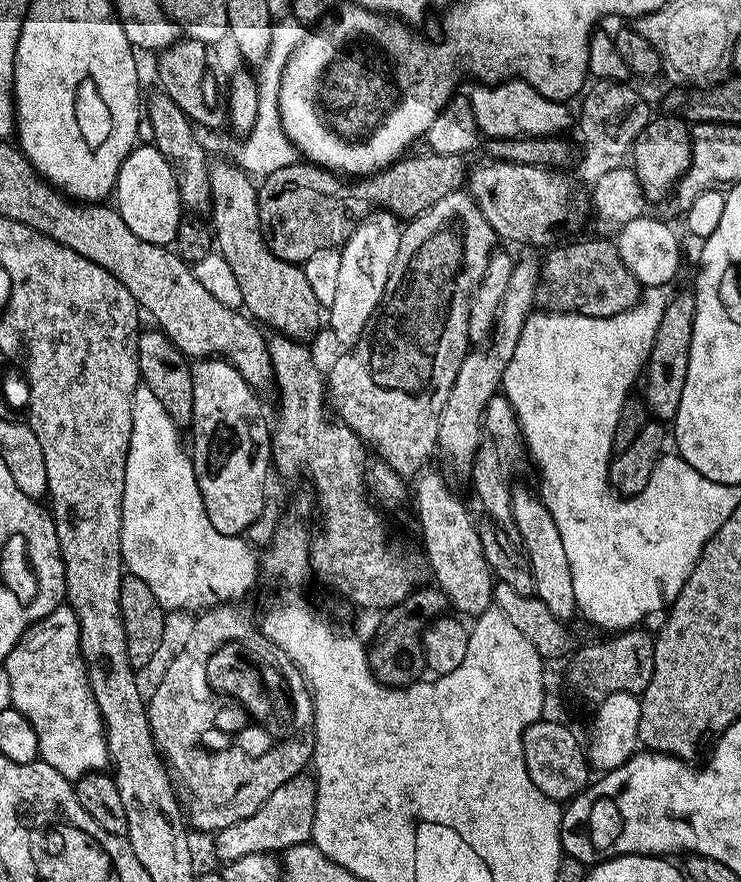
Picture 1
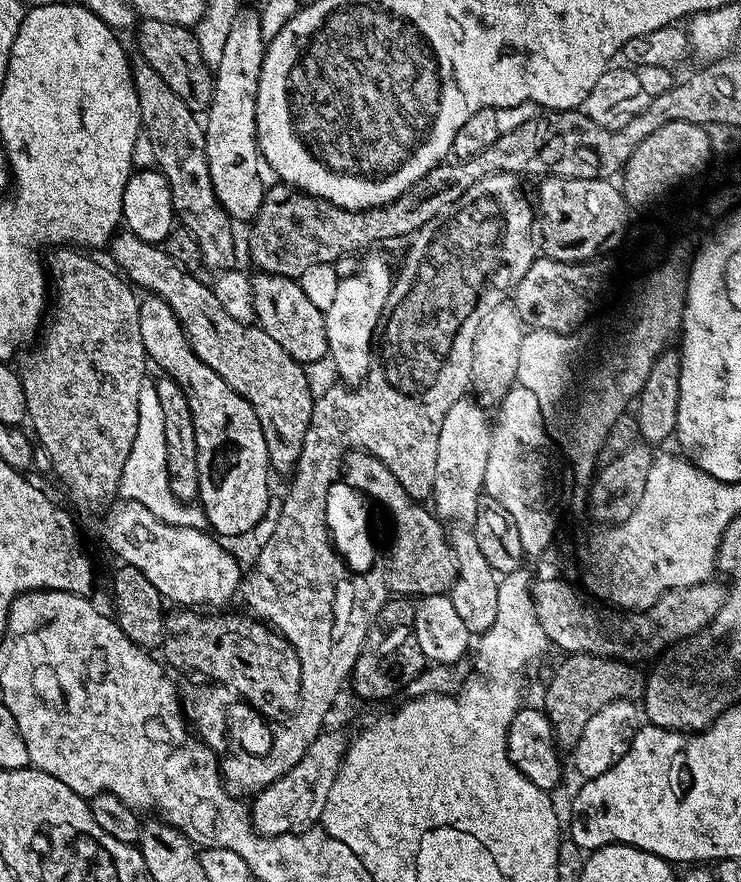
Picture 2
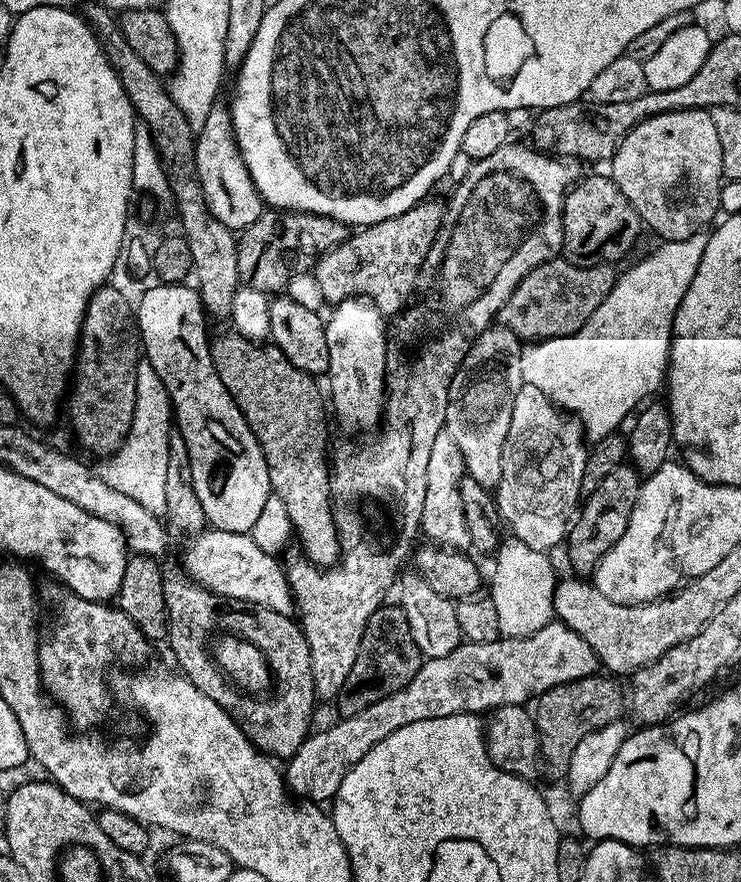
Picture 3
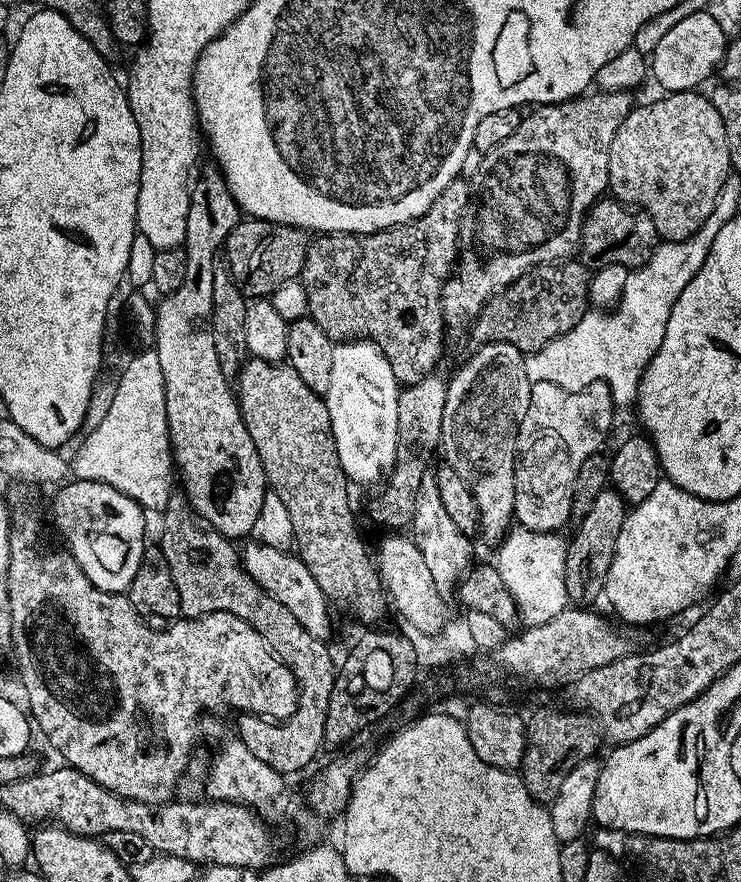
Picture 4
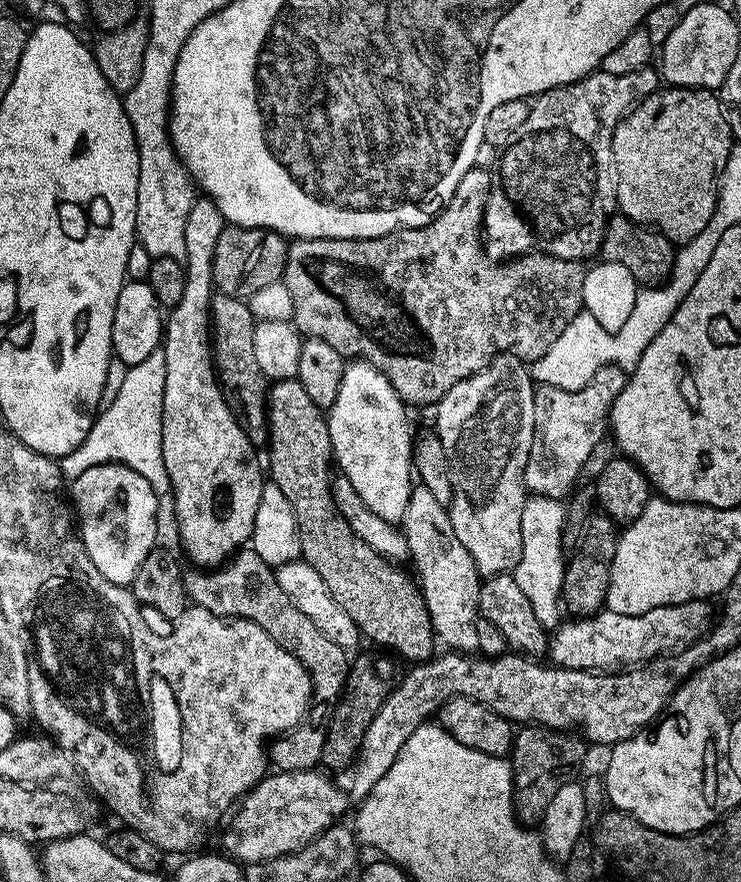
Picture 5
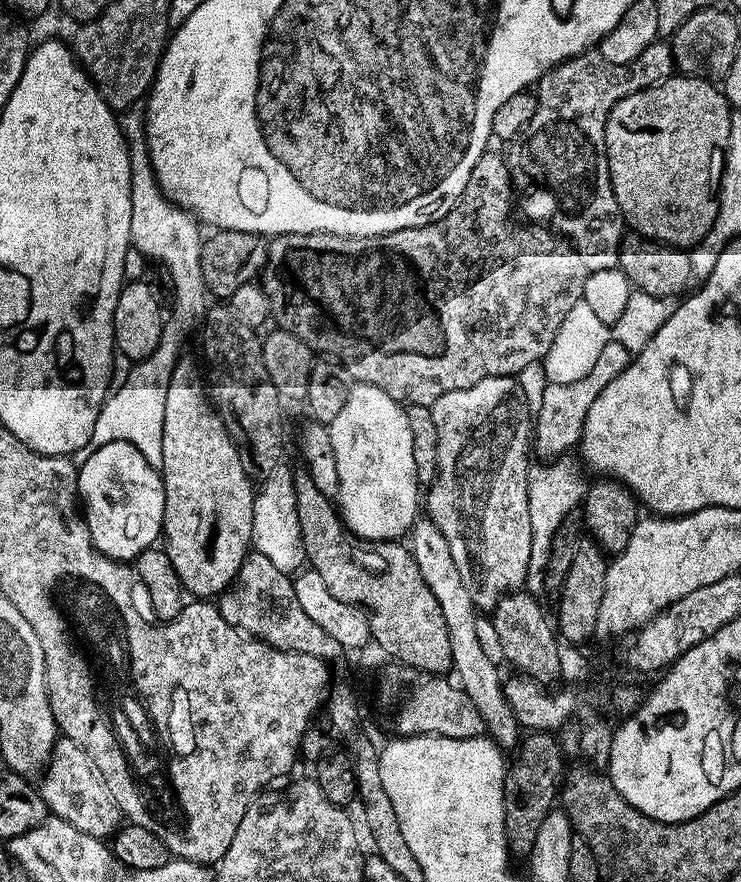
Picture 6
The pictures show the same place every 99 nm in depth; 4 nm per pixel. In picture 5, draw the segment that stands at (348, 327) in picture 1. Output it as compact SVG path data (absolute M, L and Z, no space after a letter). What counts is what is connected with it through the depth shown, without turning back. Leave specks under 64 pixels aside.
M366 360L349 363L342 374L342 386L338 386L338 398L332 408L327 409L328 429L335 463L340 463L339 471L350 478L350 483L358 494L362 494L362 502L378 514L378 518L386 518L393 522L403 521L404 511L410 502L410 494L414 487L414 469L412 466L412 445L414 432L408 429L406 405L400 395L390 386L390 382L380 373L380 369Z

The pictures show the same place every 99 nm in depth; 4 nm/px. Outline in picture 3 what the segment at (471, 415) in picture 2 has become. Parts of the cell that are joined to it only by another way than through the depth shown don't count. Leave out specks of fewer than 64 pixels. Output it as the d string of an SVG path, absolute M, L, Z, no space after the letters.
M443 431L434 438L434 446L430 449L430 467L426 469L426 502L422 502L422 522L420 527L423 535L433 544L453 550L472 548L470 530L466 530L466 514L462 510L462 494L460 483L466 475L462 450L458 450L458 442Z

